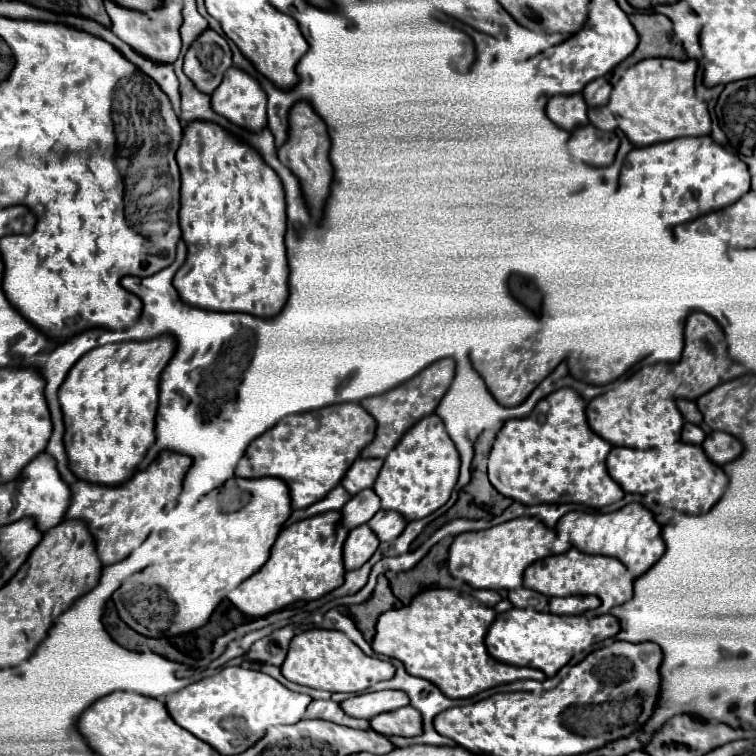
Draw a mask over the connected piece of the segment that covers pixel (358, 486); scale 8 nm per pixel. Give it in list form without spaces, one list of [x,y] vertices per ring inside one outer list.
[[[358,457],[352,463],[350,471],[346,471],[346,475],[342,479],[342,487],[350,495],[356,495],[358,491],[372,487],[380,467],[382,467],[382,459],[362,459],[362,457]]]

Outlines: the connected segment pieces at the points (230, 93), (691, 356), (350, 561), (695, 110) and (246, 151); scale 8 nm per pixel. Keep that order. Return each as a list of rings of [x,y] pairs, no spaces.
[[[230,67],[222,87],[210,97],[212,111],[248,131],[262,131],[266,123],[266,93],[248,73]]]
[[[690,313],[686,317],[686,325],[684,325],[684,351],[682,351],[682,359],[680,365],[686,365],[682,369],[682,385],[676,391],[676,397],[686,397],[686,399],[698,399],[700,395],[708,393],[710,389],[714,389],[716,385],[720,385],[722,381],[730,381],[736,379],[740,375],[746,373],[746,369],[732,361],[726,353],[726,343],[724,343],[724,333],[720,329],[720,325],[706,313]]]
[[[366,525],[366,527],[356,527],[354,531],[348,533],[348,539],[344,543],[344,567],[346,571],[360,569],[378,549],[378,537],[376,533]]]
[[[652,57],[642,59],[622,75],[618,85],[612,89],[608,107],[616,115],[618,127],[626,133],[632,145],[642,147],[676,137],[710,135],[712,119],[708,107],[696,97],[694,91],[696,71],[696,59],[678,61],[668,57]]]
[[[188,123],[176,153],[182,177],[180,227],[188,247],[186,263],[174,275],[174,289],[186,305],[210,311],[238,311],[254,317],[276,317],[288,299],[288,261],[284,247],[286,201],[278,175],[248,145],[214,123]]]

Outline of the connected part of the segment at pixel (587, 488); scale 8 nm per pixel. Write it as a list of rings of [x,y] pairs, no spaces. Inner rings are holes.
[[[562,387],[542,399],[536,409],[524,419],[510,419],[500,429],[494,447],[488,457],[488,477],[490,483],[498,493],[520,501],[524,505],[538,505],[538,503],[582,503],[586,507],[602,509],[618,499],[624,497],[622,487],[608,475],[606,471],[606,457],[612,445],[596,435],[584,413],[586,401],[570,387]]]

